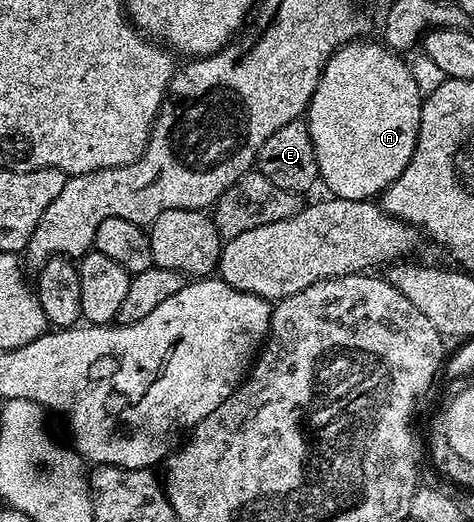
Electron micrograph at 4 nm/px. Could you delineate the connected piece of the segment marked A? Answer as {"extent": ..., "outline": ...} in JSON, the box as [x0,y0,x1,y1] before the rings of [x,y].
{"extent":[305,42,424,200],"outline":[[[352,42],[344,44],[331,55],[327,65],[323,67],[323,77],[317,82],[317,90],[309,102],[305,113],[305,119],[309,126],[309,134],[313,138],[313,150],[317,154],[317,166],[319,167],[319,179],[325,185],[332,197],[340,200],[371,200],[378,197],[388,188],[395,179],[409,166],[409,158],[413,158],[413,150],[419,133],[419,110],[423,106],[424,97],[421,95],[417,82],[413,82],[413,74],[408,61],[402,55],[396,54],[382,43],[363,44],[367,42]]]}

